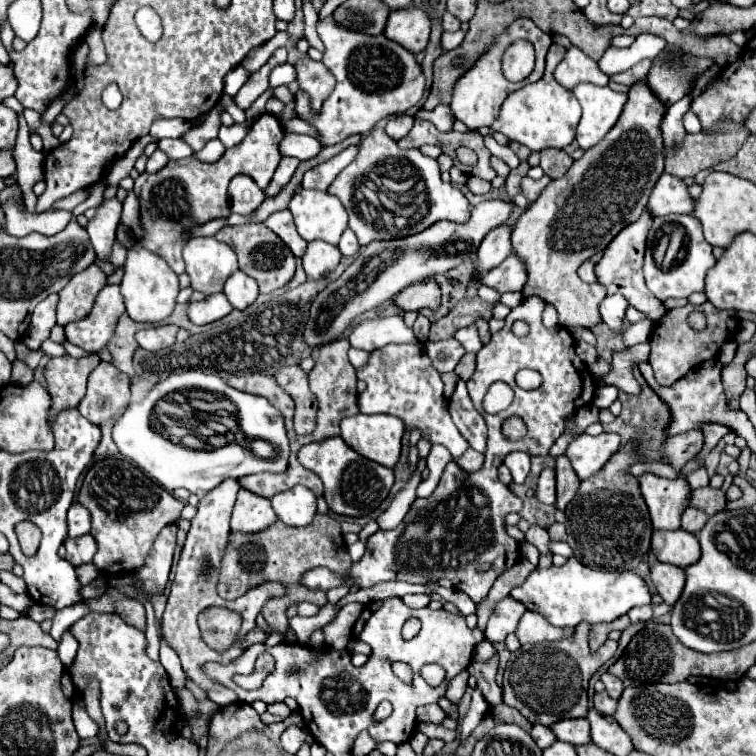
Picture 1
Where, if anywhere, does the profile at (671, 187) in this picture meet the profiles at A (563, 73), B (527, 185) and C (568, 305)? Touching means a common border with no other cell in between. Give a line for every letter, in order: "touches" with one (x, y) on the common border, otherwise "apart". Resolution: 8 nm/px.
A: apart
B: apart
C: touches (652, 189)

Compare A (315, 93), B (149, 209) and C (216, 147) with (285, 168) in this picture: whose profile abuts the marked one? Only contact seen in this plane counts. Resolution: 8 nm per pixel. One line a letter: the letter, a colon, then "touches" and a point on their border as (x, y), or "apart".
A: apart
B: touches (274, 173)
C: apart

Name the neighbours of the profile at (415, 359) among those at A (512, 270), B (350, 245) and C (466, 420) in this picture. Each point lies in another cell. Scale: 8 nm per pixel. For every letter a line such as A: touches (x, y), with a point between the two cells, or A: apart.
A: apart
B: apart
C: touches (455, 425)

